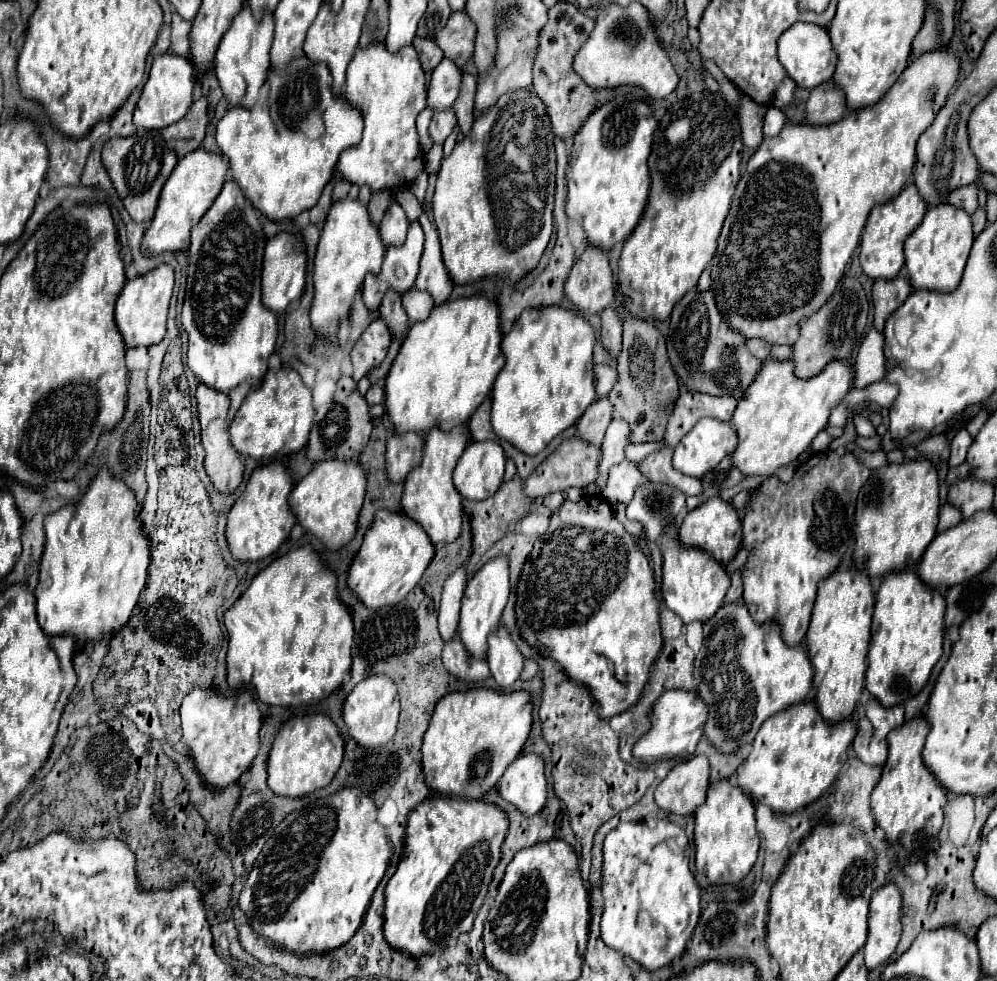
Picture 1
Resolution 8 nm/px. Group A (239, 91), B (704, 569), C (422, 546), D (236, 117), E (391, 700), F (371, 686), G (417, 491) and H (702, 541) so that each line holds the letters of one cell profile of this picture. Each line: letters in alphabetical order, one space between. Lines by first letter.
A
B
C
D
E F
G
H

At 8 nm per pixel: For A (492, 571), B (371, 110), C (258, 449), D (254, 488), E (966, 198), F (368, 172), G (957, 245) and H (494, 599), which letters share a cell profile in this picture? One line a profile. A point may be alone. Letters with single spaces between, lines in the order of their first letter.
A H
B F
C
D
E
G

